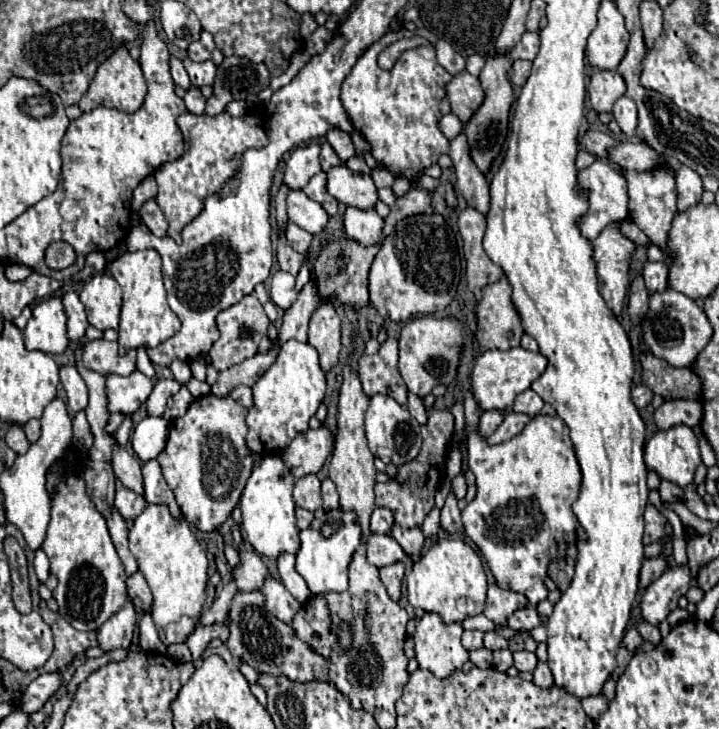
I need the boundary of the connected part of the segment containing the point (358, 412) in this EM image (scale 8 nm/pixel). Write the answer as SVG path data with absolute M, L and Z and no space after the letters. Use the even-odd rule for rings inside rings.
M351 368L343 370L343 384L339 392L339 414L337 414L337 432L335 432L335 448L329 464L329 478L335 482L337 492L341 496L341 510L345 512L355 512L357 522L361 526L361 538L369 538L369 518L371 512L375 510L375 496L373 496L373 486L375 486L375 466L373 466L373 454L369 452L367 438L365 438L365 428L363 428L363 418L367 410L367 396L361 390L361 382L357 374Z

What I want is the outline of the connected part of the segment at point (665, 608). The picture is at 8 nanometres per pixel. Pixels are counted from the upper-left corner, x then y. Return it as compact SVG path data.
M673 566L661 578L653 580L641 598L643 618L651 624L661 624L677 608L677 600L687 594L691 580L689 566Z

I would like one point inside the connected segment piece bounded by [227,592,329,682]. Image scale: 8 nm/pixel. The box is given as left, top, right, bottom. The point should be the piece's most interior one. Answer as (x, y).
(267, 644)

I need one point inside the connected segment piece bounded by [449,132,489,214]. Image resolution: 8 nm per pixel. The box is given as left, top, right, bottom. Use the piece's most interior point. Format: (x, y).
(473, 186)

